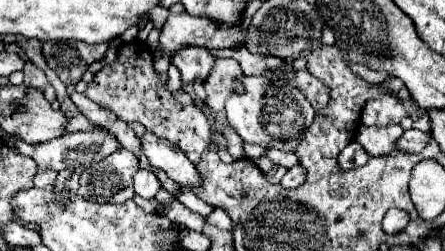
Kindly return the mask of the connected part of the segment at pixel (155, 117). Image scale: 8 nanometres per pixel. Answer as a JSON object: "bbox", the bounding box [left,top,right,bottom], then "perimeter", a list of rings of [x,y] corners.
{"bbox":[85,39,211,165],"perimeter":[[[139,39],[125,43],[119,53],[117,61],[105,65],[97,75],[95,81],[87,87],[85,95],[95,101],[97,105],[113,111],[119,119],[127,123],[141,123],[151,129],[153,135],[163,137],[177,145],[195,165],[201,161],[201,153],[211,145],[211,125],[203,111],[193,103],[187,91],[179,93],[165,93],[165,75],[157,75],[153,69],[153,53],[145,43]]]}

